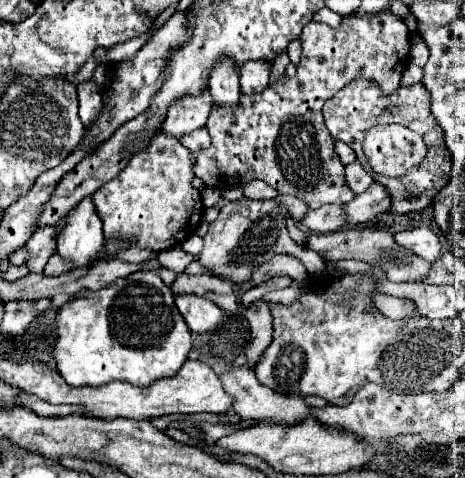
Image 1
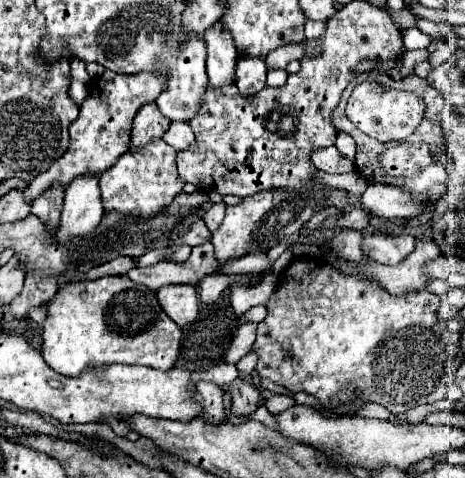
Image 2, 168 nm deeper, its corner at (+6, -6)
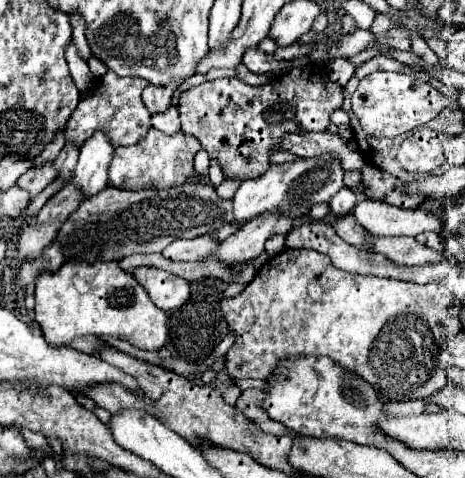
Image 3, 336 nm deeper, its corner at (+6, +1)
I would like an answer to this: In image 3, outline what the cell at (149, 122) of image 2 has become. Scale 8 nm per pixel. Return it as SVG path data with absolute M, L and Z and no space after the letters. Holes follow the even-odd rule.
M148 84L144 88L144 94L142 94L142 100L146 104L146 108L156 114L156 112L164 112L170 108L170 98L174 94L174 88L158 88L154 84Z

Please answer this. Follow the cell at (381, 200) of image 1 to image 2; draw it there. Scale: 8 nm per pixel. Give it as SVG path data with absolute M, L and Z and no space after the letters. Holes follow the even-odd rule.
M370 183L360 197L362 209L382 217L382 219L398 219L398 217L416 217L424 205L414 203L412 197L400 187L392 185L374 185Z

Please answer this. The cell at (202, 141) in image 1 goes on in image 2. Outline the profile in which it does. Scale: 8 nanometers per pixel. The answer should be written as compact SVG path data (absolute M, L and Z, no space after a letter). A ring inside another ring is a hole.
M172 123L162 139L168 145L172 145L176 151L182 151L182 149L194 145L194 131L190 129L188 123Z

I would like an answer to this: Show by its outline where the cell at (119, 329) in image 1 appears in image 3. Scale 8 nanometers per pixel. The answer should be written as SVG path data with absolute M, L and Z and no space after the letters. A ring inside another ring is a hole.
M64 262L58 272L42 272L36 282L36 322L46 342L66 346L78 336L110 334L124 338L142 350L160 350L168 338L166 314L156 308L132 274L124 272L118 262Z

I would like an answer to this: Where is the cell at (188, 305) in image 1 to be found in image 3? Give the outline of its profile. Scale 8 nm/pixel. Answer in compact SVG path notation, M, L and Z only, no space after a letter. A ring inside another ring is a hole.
M142 266L142 268L136 268L132 276L148 292L150 300L162 310L176 310L190 298L188 282L170 272Z

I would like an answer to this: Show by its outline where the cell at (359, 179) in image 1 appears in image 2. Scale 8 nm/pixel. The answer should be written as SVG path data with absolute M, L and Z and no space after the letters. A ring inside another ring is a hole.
M338 133L336 149L338 149L338 151L340 151L342 155L346 155L346 159L354 161L354 153L356 153L356 143L354 143L354 139L352 139L350 135L346 135L346 133Z

